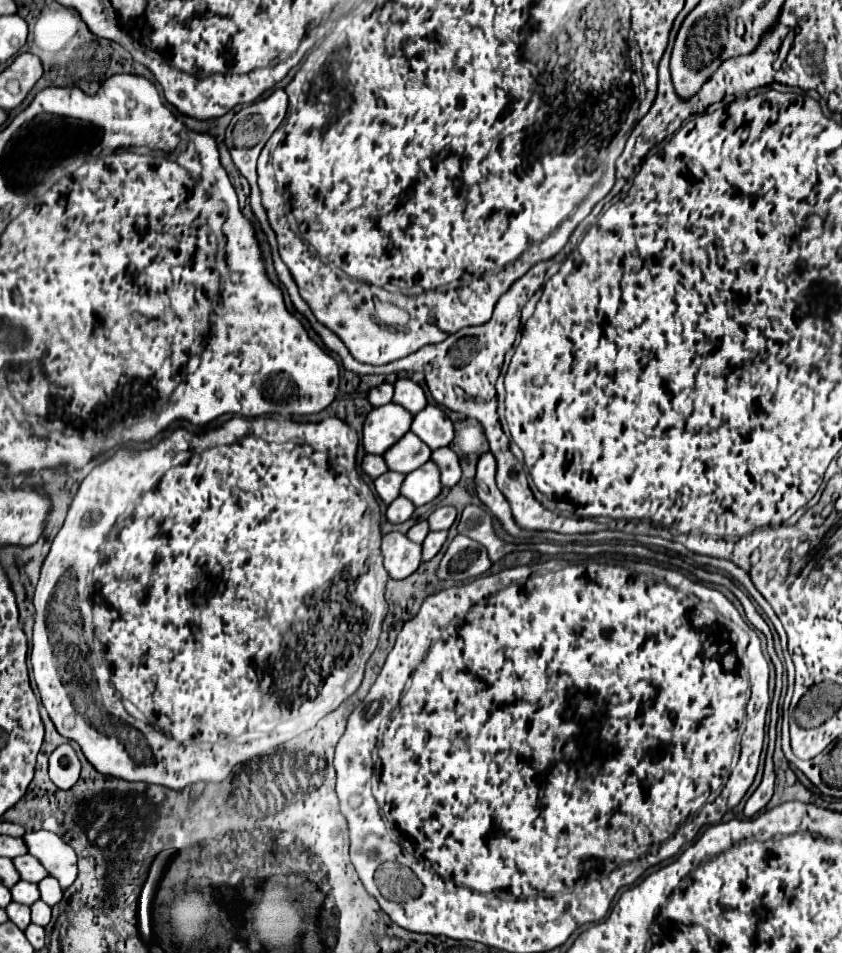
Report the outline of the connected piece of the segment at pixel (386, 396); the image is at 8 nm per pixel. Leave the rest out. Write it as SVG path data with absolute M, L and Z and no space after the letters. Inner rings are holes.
M384 382L384 384L380 384L380 386L376 386L376 388L370 390L368 400L370 400L370 404L376 408L376 406L388 404L388 402L392 400L392 394L394 394L394 386L388 384L388 382Z

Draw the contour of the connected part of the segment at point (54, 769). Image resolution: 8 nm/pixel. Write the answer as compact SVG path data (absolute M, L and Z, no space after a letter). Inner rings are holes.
M68 742L60 744L50 754L50 780L58 788L68 790L78 782L78 776L80 776L80 760L74 748Z

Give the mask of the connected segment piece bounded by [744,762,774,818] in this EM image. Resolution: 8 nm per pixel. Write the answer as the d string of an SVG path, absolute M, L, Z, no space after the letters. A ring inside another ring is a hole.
M768 762L764 768L764 776L762 776L760 786L756 788L756 792L748 798L748 802L744 806L744 816L750 818L750 816L758 814L770 802L772 792L774 792L774 770L772 770L772 764Z

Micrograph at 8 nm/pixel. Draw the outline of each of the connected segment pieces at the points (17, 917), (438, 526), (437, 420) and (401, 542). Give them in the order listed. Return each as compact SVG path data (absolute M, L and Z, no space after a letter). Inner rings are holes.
M10 902L4 910L6 910L8 918L10 918L20 930L26 930L26 926L30 924L30 906L22 906L22 904L18 904L18 902Z
M452 506L436 508L436 510L428 516L430 530L448 530L454 520L456 520L456 508L452 508Z
M428 404L424 410L414 414L410 432L414 432L430 450L448 446L454 438L454 426L450 418L434 404Z
M400 532L384 534L380 550L384 558L384 568L390 578L408 578L420 566L420 544L410 542Z

